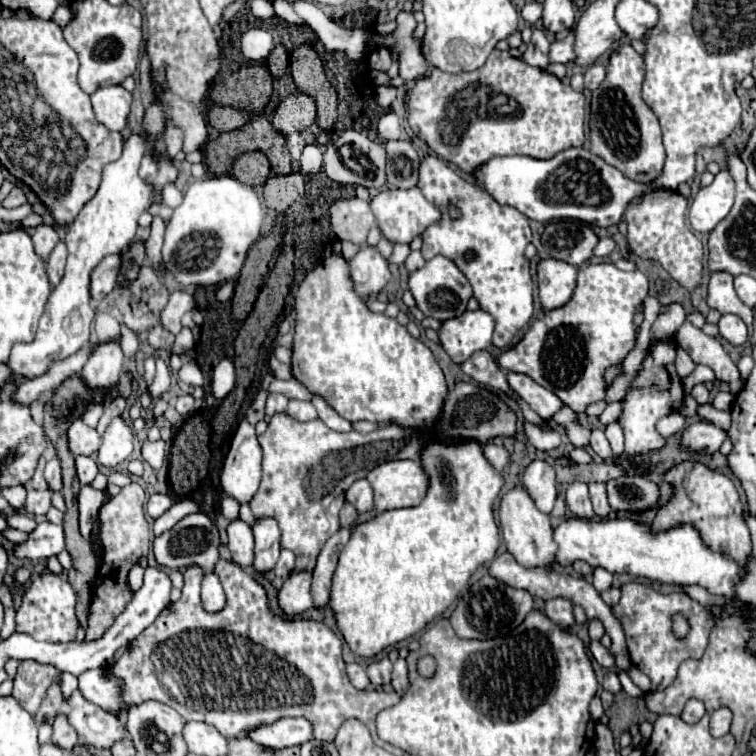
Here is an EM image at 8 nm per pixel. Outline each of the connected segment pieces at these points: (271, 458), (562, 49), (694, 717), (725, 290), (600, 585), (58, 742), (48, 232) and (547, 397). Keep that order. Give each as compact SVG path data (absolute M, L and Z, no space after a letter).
M275 414L269 428L259 436L263 450L263 480L251 500L255 518L275 518L281 530L281 548L297 556L297 570L311 572L321 546L341 528L339 510L345 504L345 492L355 482L367 476L375 466L389 460L419 460L423 436L415 430L405 430L397 424L377 428L369 434L335 432L319 418L299 422L289 414Z
M573 32L565 40L553 40L549 46L549 62L561 62L561 64L571 62L575 58L571 46L573 46Z
M689 700L679 718L687 724L695 724L699 718L703 718L703 714L705 714L705 704L699 700Z
M725 272L711 274L709 290L707 290L707 304L715 308L719 314L737 314L747 326L753 322L753 310L745 306L733 288L733 276Z
M595 568L593 572L593 586L597 592L603 592L603 590L609 590L613 584L613 574L607 572L605 568Z
M59 714L53 722L53 736L51 736L51 742L55 746L61 746L63 750L73 750L73 746L77 746L77 732L69 726L67 722L67 716Z
M37 226L33 232L31 232L31 238L33 238L33 246L37 250L37 256L45 262L51 254L51 250L55 248L55 244L59 242L59 236L55 232L55 228L51 226Z
M509 372L507 380L509 380L509 386L515 390L515 394L519 394L543 420L549 420L555 412L559 412L565 406L551 390L539 386L525 374Z

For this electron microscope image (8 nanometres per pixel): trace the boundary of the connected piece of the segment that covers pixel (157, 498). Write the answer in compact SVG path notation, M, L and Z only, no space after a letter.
M153 494L147 502L147 514L151 518L159 518L163 512L167 512L173 506L173 498L169 494Z

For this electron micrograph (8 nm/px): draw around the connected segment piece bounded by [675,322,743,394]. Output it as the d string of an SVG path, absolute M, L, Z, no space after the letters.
M683 322L681 324L675 340L691 356L691 360L695 364L709 366L715 372L717 380L729 382L735 388L735 394L743 388L739 372L737 372L737 366L729 358L729 354L723 350L723 346L721 346L719 340L715 340L711 336L705 336L691 322Z

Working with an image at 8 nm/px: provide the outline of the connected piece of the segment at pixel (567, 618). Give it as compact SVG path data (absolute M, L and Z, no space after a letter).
M551 598L545 602L545 614L561 628L569 628L575 624L573 604L565 598Z

